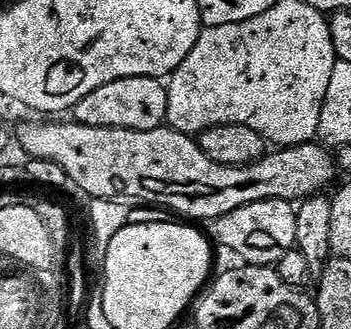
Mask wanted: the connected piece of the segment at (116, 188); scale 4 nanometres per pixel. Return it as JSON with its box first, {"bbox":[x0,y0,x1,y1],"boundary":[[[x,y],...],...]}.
{"bbox":[17,118,335,221],"boundary":[[[36,118],[36,123],[23,123],[19,127],[19,135],[17,131],[17,143],[23,146],[23,151],[27,157],[31,159],[44,159],[45,161],[53,161],[57,165],[61,165],[65,169],[68,180],[72,184],[76,183],[85,194],[94,199],[109,199],[116,201],[132,201],[139,205],[154,205],[159,209],[166,209],[168,212],[174,213],[176,216],[186,217],[191,221],[199,221],[195,219],[208,219],[214,221],[220,219],[222,215],[233,213],[238,207],[251,207],[254,203],[265,203],[268,201],[302,201],[310,199],[313,195],[326,192],[327,186],[335,179],[335,159],[330,150],[326,146],[320,145],[318,142],[302,143],[296,147],[284,147],[282,149],[272,150],[270,153],[264,154],[263,158],[258,159],[255,163],[250,163],[244,167],[226,167],[217,161],[213,161],[209,157],[205,157],[205,153],[199,148],[198,142],[192,136],[182,135],[179,131],[175,131],[169,126],[158,127],[157,129],[149,129],[148,131],[138,131],[137,129],[105,129],[104,127],[90,127],[89,125],[81,125],[74,121],[68,123],[59,123],[63,121],[48,121],[46,118]]]}

